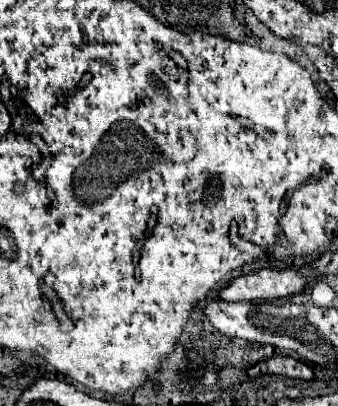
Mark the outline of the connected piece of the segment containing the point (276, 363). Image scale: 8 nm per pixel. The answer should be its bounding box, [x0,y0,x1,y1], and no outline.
[249,356,313,380]

